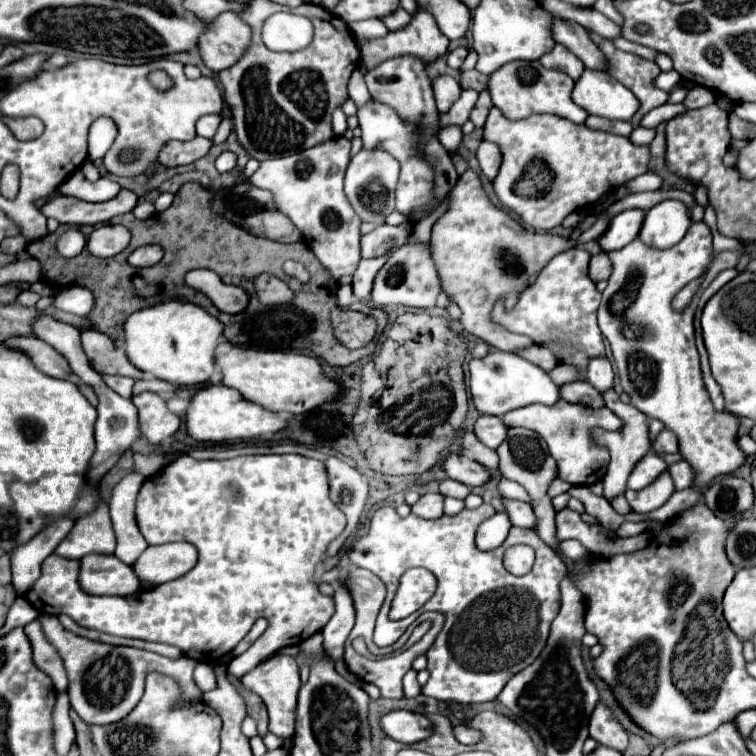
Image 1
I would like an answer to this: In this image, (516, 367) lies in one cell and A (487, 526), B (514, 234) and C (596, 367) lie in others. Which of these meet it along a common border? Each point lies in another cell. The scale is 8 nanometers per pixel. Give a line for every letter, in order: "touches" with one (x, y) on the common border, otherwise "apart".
A: apart
B: touches (504, 350)
C: apart

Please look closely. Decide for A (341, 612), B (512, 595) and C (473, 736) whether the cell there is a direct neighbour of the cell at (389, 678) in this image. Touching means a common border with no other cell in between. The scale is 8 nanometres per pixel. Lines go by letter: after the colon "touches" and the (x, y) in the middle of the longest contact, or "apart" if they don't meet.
A: touches (343, 649)
B: touches (441, 627)
C: apart

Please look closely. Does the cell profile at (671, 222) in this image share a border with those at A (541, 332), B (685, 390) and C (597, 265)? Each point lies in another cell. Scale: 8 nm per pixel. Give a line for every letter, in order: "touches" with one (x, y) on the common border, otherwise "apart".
A: apart
B: touches (664, 248)
C: apart

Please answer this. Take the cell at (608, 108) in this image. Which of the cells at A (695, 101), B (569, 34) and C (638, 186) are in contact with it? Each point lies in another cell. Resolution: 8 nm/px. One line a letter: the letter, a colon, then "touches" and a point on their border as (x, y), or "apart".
A: apart
B: touches (593, 69)
C: apart

